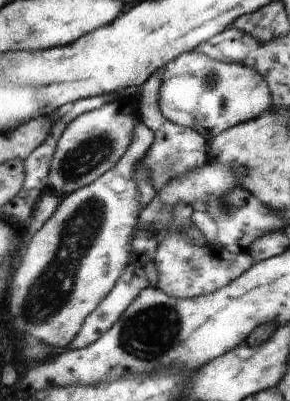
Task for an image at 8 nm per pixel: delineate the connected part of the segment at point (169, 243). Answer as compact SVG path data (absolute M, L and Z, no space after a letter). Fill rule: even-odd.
M176 202L172 208L174 219L169 234L163 236L161 242L161 291L178 299L190 299L206 295L227 286L238 279L254 263L248 251L239 254L229 252L223 245L198 247L186 236L194 213L191 205ZM171 252L177 256L171 258Z

